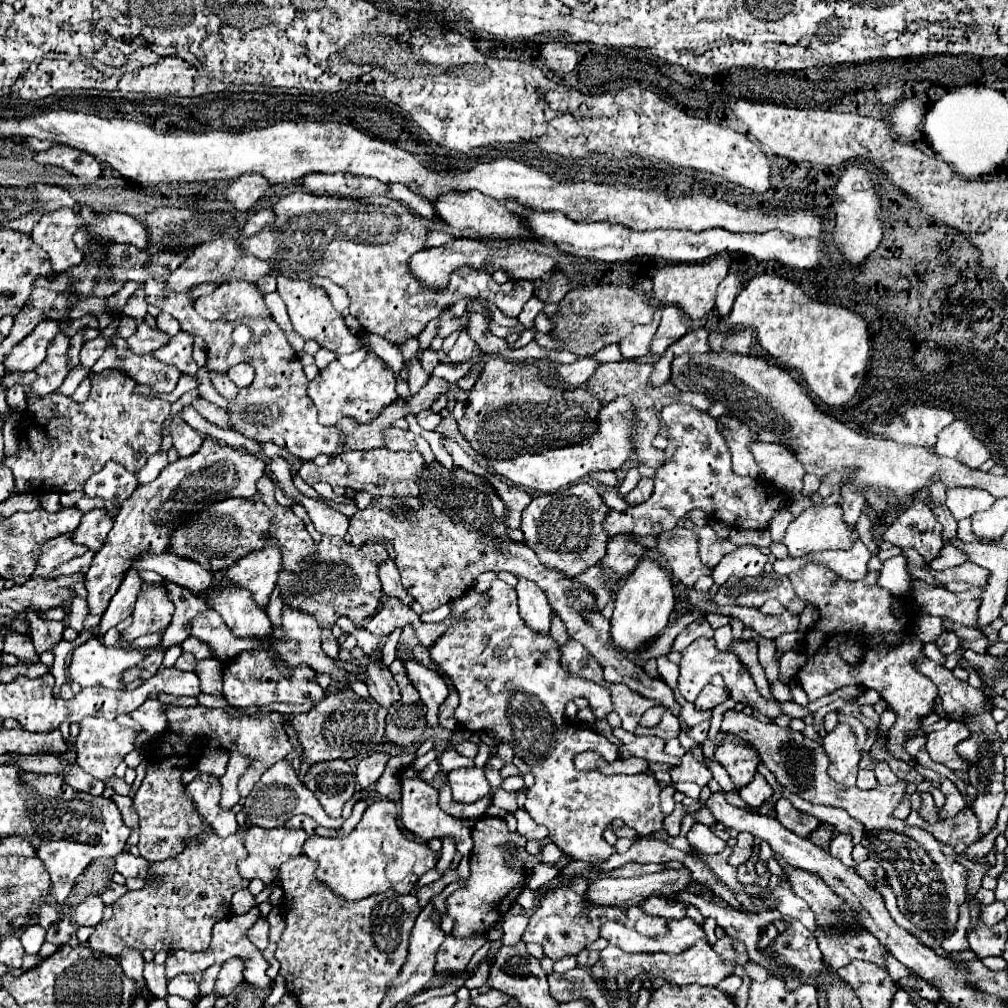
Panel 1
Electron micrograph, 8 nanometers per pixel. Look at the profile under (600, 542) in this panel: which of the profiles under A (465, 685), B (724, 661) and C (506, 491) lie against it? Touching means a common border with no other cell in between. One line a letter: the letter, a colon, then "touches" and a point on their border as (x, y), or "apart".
A: apart
B: apart
C: touches (523, 511)

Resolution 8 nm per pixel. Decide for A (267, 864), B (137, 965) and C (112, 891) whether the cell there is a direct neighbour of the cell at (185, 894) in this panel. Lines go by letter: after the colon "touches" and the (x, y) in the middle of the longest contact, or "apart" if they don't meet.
A: touches (241, 859)
B: touches (130, 949)
C: touches (120, 897)

